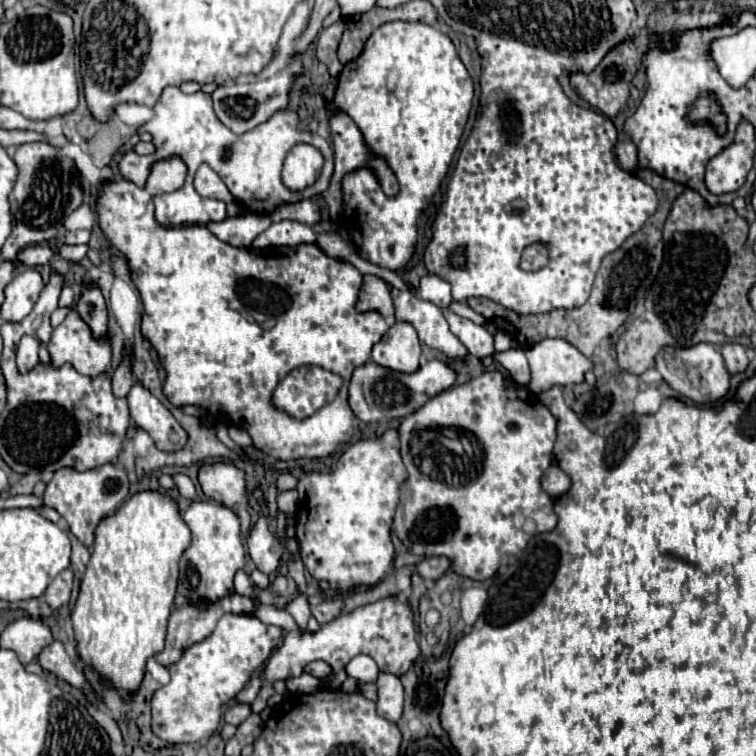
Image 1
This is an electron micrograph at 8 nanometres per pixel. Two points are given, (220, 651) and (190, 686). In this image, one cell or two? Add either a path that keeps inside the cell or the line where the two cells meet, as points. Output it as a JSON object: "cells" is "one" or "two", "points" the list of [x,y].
{"cells":"one","points":[[209,671]]}

